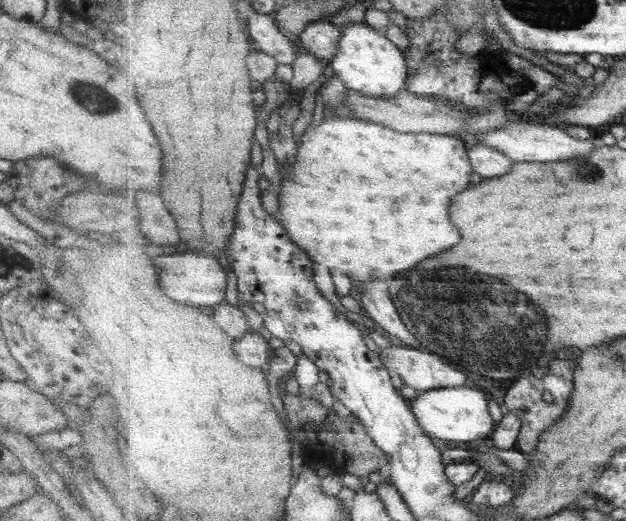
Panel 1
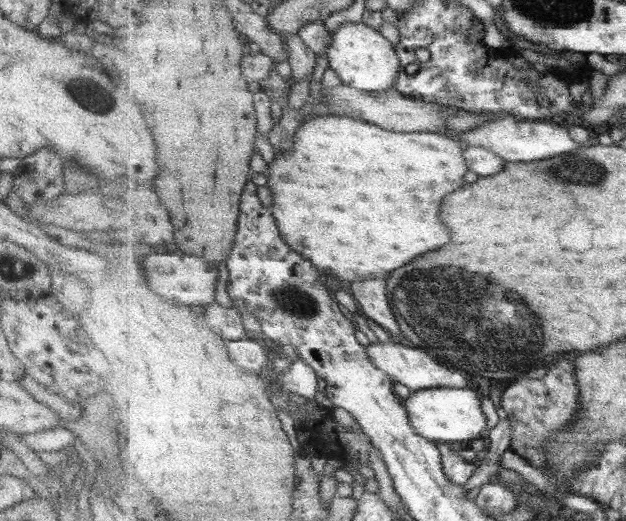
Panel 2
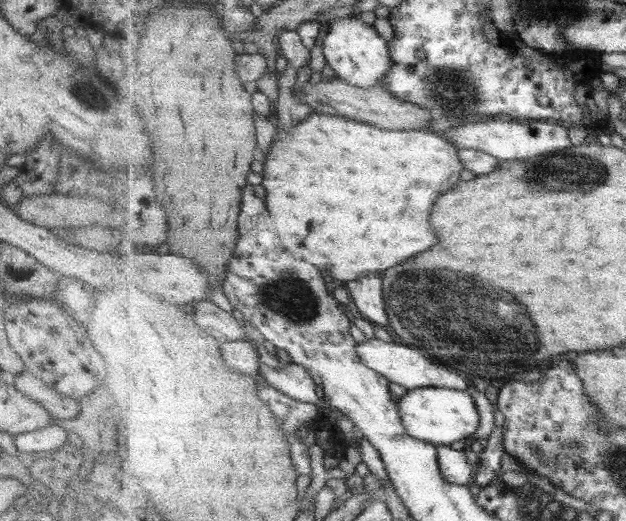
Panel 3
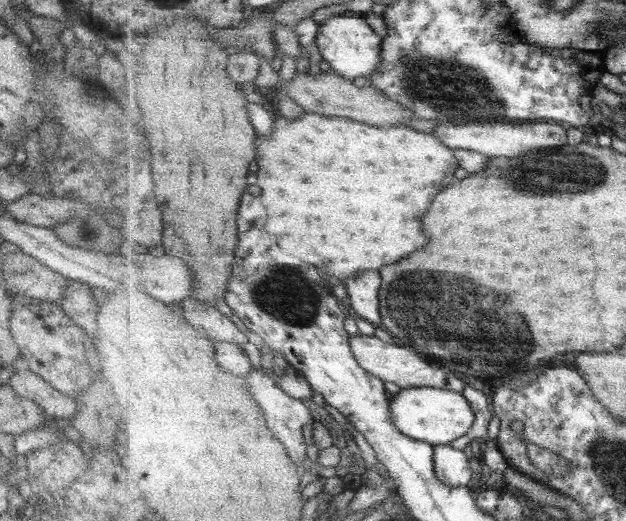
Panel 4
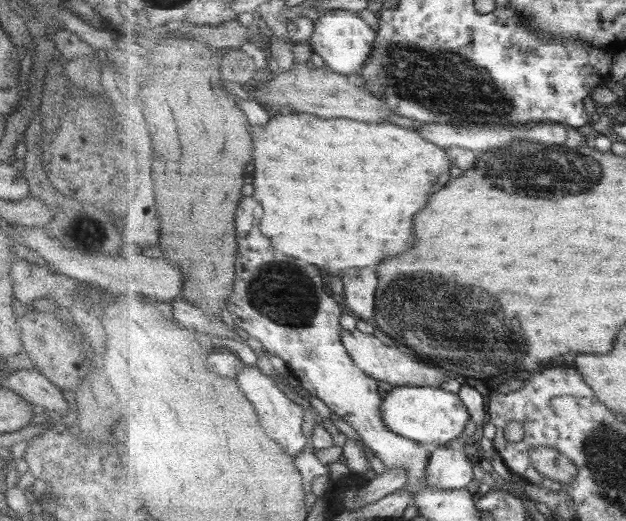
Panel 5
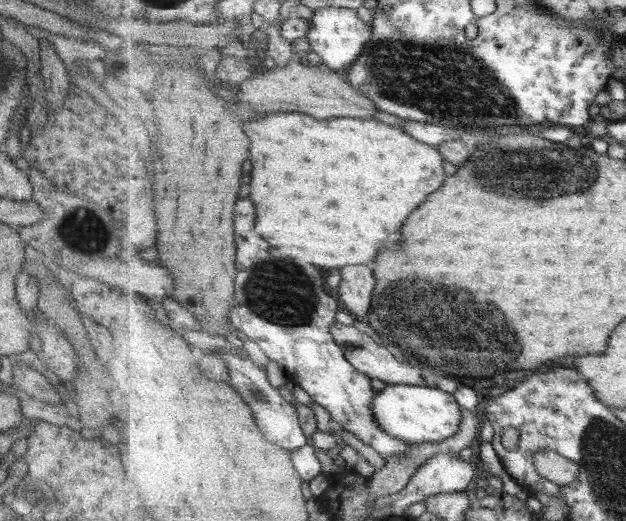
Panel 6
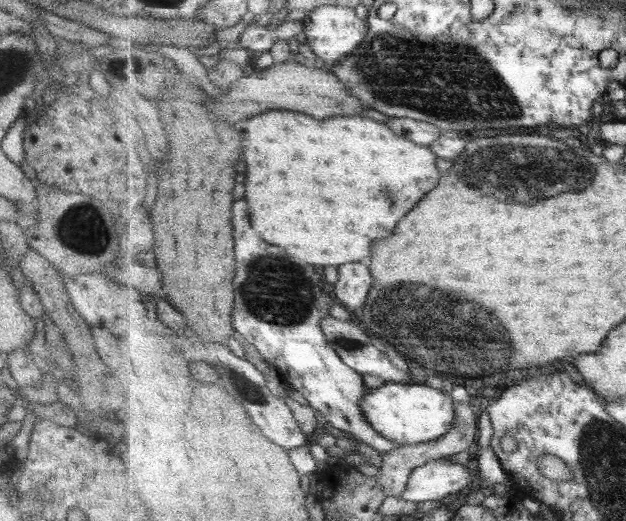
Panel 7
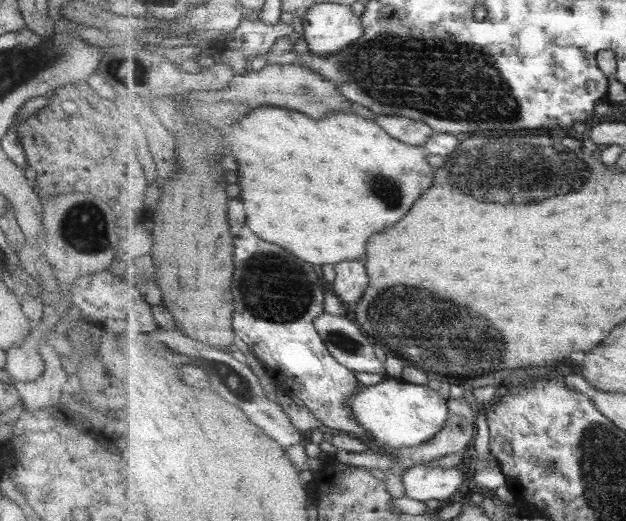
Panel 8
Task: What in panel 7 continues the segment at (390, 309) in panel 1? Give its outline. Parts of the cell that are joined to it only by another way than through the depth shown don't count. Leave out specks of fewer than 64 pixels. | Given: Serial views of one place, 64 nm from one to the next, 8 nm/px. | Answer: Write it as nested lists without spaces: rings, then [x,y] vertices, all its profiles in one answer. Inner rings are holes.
[[[361,262],[345,263],[337,269],[339,278],[334,284],[336,300],[358,321],[373,286],[371,270]]]

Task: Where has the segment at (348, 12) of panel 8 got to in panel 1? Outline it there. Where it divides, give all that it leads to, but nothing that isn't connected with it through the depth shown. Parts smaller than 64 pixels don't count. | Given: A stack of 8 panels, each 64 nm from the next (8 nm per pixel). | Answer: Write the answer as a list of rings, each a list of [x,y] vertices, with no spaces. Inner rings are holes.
[[[365,22],[347,25],[339,40],[339,50],[328,66],[343,79],[348,89],[363,92],[364,96],[373,99],[394,98],[399,92],[407,91],[409,86],[410,68],[405,53],[397,48],[395,42]]]

